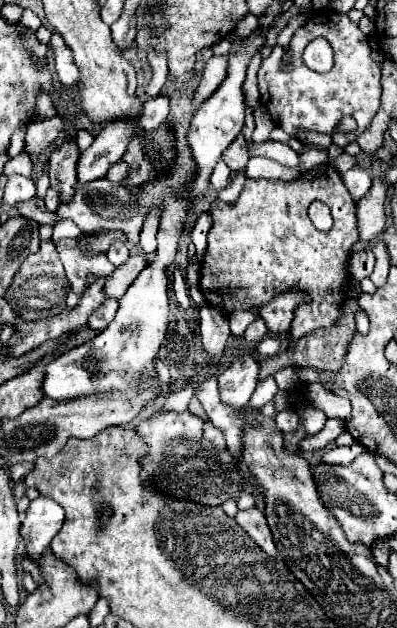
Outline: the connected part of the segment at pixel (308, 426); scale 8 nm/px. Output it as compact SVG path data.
M306 406L306 414L302 414L302 426L304 426L308 436L320 432L324 428L326 420L328 420L328 416L314 406Z

